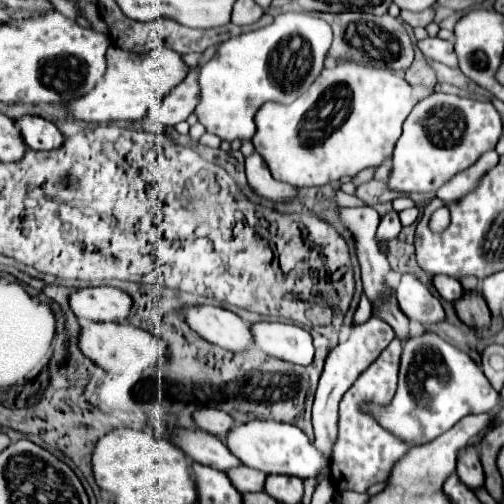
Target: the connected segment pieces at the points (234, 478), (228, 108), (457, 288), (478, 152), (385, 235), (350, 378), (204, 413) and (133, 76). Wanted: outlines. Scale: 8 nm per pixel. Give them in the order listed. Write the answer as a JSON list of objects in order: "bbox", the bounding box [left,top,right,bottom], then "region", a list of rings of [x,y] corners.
[{"bbox":[228,466,266,492],"region":[[[238,466],[238,468],[230,468],[228,478],[232,482],[232,486],[238,492],[264,492],[264,482],[266,482],[266,474],[248,466]]]},{"bbox":[196,12,332,140],"region":[[[286,12],[270,26],[222,42],[212,60],[200,68],[202,98],[196,108],[200,124],[222,140],[250,140],[256,132],[254,116],[264,102],[288,104],[302,96],[318,78],[332,44],[332,28],[306,12]]]},{"bbox":[432,274,462,302],"region":[[[438,274],[438,276],[434,276],[432,278],[432,284],[434,284],[434,288],[438,290],[438,294],[444,298],[444,300],[448,300],[448,302],[454,302],[456,298],[460,298],[462,296],[462,284],[456,280],[456,278],[452,278],[452,276],[444,276],[444,274]]]},{"bbox":[388,92,502,192],"region":[[[434,92],[432,96],[420,100],[416,108],[410,112],[410,116],[406,118],[404,132],[394,148],[392,174],[388,184],[392,190],[398,190],[398,192],[436,192],[454,174],[472,166],[484,152],[494,150],[500,136],[502,136],[502,120],[490,102],[478,102],[470,98]]]},{"bbox":[378,210,402,242],"region":[[[388,210],[384,216],[382,216],[382,222],[378,226],[378,242],[388,242],[392,238],[396,238],[402,230],[402,224],[400,224],[400,218],[398,218],[398,212],[396,210]]]},{"bbox":[312,316,394,460],"region":[[[372,316],[362,326],[354,326],[350,338],[346,342],[338,344],[328,354],[326,364],[324,364],[324,372],[320,376],[320,384],[316,390],[314,406],[312,406],[312,424],[314,424],[314,434],[316,434],[314,446],[322,452],[322,456],[326,460],[332,458],[332,448],[338,440],[338,404],[340,404],[344,392],[356,382],[356,378],[368,368],[368,364],[372,364],[380,356],[380,352],[392,342],[392,338],[394,338],[392,328],[384,320]]]},{"bbox":[192,408,234,438],"region":[[[200,408],[192,414],[192,418],[200,430],[210,432],[218,438],[224,438],[224,434],[230,430],[230,426],[234,426],[234,422],[230,422],[232,418],[226,412],[216,410],[216,408]]]},{"bbox":[68,46,190,122],"region":[[[110,46],[106,52],[108,60],[108,72],[104,74],[104,80],[88,92],[88,96],[82,96],[80,100],[72,100],[68,104],[68,110],[76,120],[84,122],[114,122],[114,120],[140,120],[148,106],[152,102],[160,102],[170,94],[176,84],[180,84],[188,72],[190,66],[182,60],[182,54],[170,50],[170,48],[158,48],[148,54],[132,54],[124,52],[116,46]]]}]

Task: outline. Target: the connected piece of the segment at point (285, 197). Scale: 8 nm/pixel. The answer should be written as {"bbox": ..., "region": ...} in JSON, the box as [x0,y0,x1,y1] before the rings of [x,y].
{"bbox":[246,152,298,204],"region":[[[254,152],[250,158],[246,158],[246,180],[248,180],[248,186],[258,196],[262,196],[270,202],[290,204],[298,198],[298,190],[294,186],[282,184],[272,178],[268,166],[264,164],[264,160],[260,158],[258,152]]]}

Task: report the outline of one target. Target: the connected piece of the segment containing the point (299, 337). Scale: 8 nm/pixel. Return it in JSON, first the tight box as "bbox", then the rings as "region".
{"bbox":[250,322,314,364],"region":[[[254,322],[250,324],[252,342],[262,352],[292,364],[310,364],[314,358],[312,336],[290,322]]]}

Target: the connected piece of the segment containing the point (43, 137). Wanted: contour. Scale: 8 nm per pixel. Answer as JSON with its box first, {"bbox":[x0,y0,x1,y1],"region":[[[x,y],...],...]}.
{"bbox":[16,116,62,150],"region":[[[20,116],[16,120],[22,140],[32,150],[52,150],[60,146],[62,134],[60,130],[46,118],[40,116]]]}

